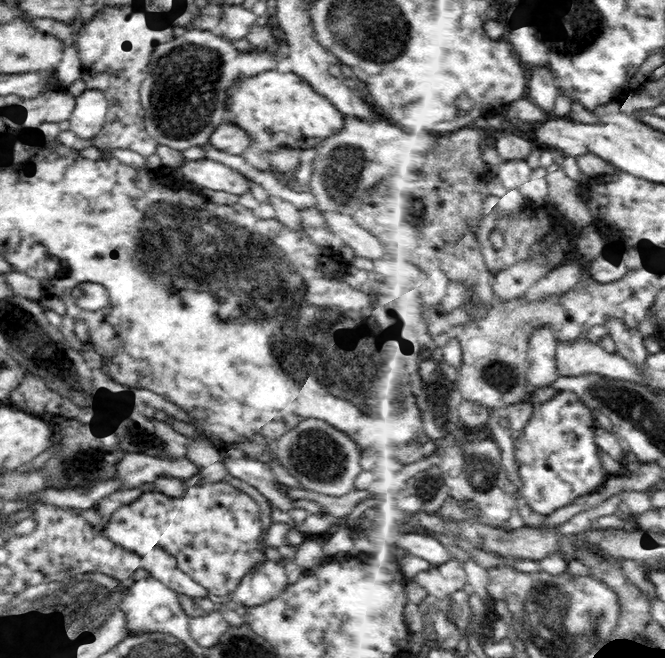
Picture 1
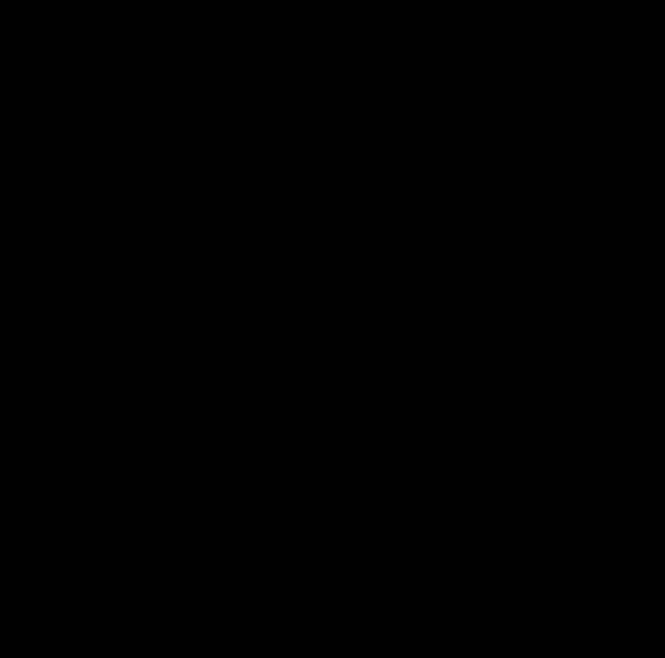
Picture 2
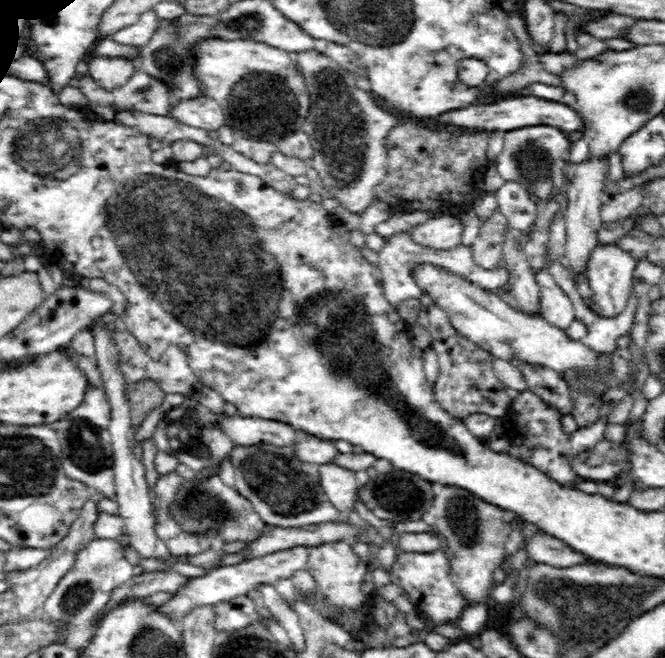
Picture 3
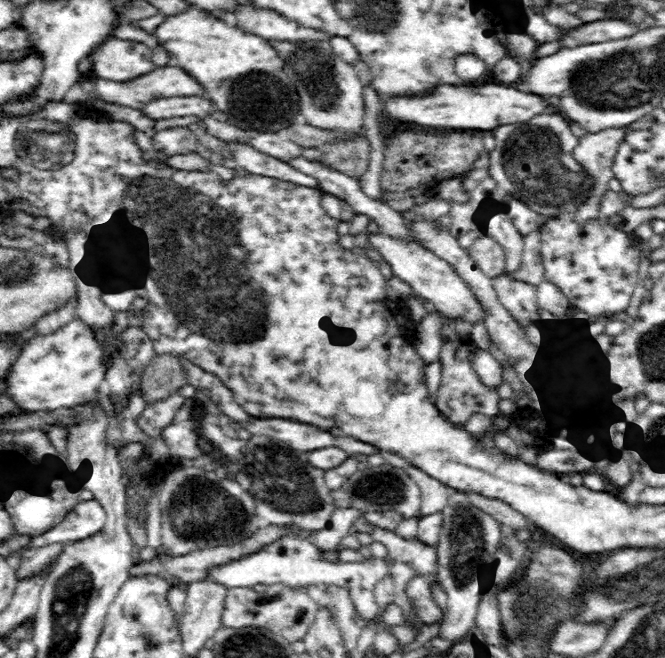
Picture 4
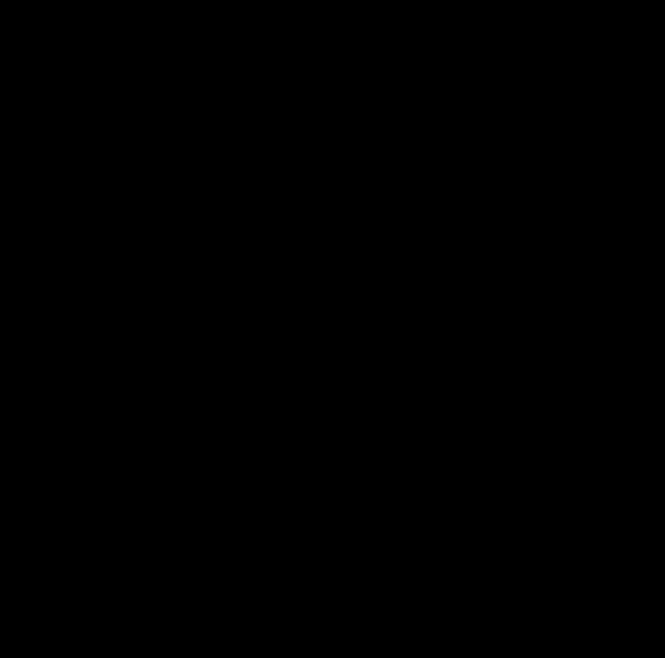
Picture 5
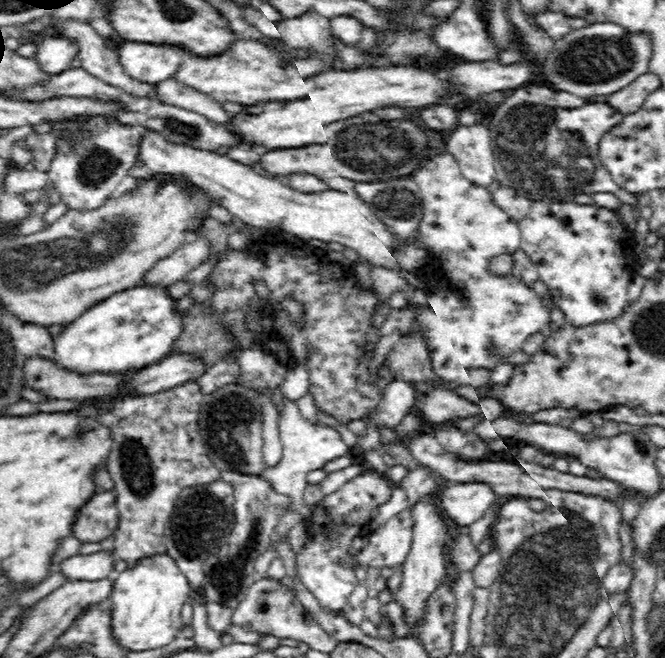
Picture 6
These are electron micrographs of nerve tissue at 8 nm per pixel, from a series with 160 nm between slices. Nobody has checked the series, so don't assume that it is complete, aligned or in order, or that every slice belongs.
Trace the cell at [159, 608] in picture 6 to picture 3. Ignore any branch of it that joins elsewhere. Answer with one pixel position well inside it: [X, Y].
[138, 656]

